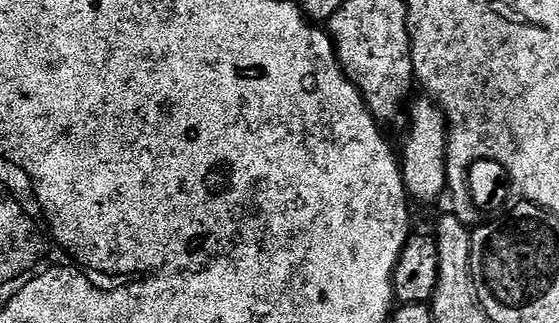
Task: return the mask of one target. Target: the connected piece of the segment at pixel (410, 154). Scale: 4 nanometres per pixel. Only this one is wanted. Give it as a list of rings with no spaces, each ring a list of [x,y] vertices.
[[[421,96],[420,99],[409,103],[408,132],[404,142],[404,150],[400,152],[401,174],[404,188],[413,201],[432,202],[438,199],[442,192],[447,191],[447,118],[443,110],[431,99]]]

